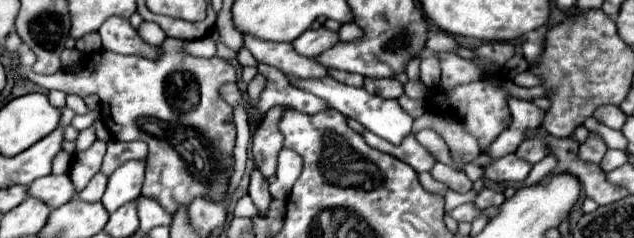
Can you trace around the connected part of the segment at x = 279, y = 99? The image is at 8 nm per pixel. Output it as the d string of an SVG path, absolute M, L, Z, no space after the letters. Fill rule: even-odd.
M258 63L257 69L263 76L267 76L267 86L261 92L257 108L257 114L261 114L261 118L273 106L292 107L300 112L307 110L307 114L316 114L329 108L324 100L291 86L281 70L263 63Z

